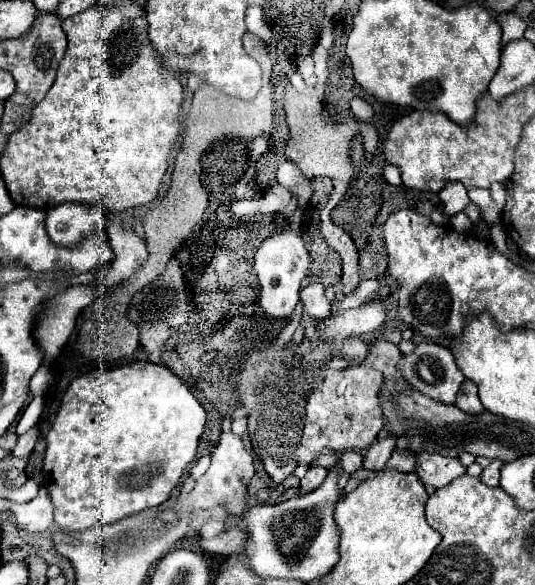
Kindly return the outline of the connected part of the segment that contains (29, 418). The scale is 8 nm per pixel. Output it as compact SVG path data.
M35 396L29 406L23 410L21 418L19 418L19 424L17 424L17 434L25 434L29 428L33 428L39 418L41 418L41 412L43 412L43 398L41 396Z

